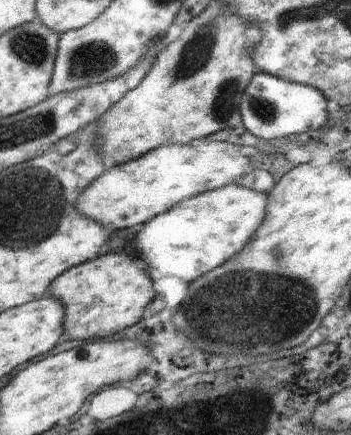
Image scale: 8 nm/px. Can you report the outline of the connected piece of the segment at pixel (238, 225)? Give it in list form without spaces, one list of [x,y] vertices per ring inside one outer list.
[[[237,183],[202,192],[182,200],[178,205],[147,221],[141,231],[136,234],[136,238],[133,238],[132,246],[135,246],[139,252],[146,273],[153,282],[163,277],[175,276],[190,283],[213,270],[223,261],[229,260],[251,240],[265,218],[267,197],[268,194],[239,186]]]

